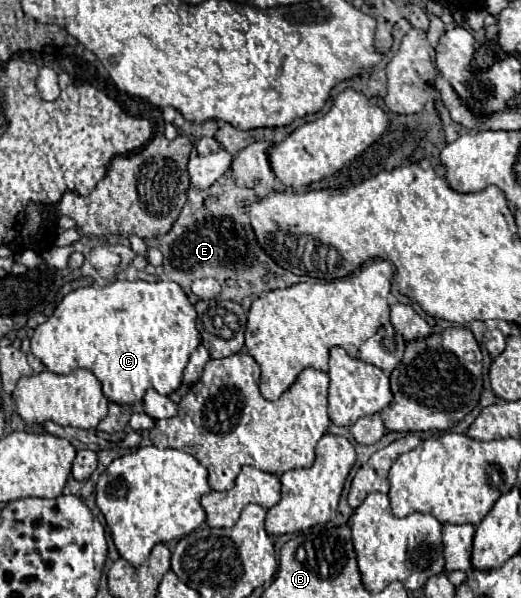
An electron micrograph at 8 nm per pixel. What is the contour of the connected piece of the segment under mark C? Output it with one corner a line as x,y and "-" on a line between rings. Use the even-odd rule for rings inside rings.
115,281
107,287
97,287
97,285
91,285
91,287
83,287
83,289
75,289
71,293
67,293
63,297
63,301
57,305
57,309
53,311
53,315
39,327
35,327
33,331
33,337
31,337
31,353
41,359
41,363
53,371
53,373
71,373
73,369
89,369
101,383
103,387
103,395
113,401
113,403
119,403
119,405
133,405
133,403
139,403
145,395
147,389
155,389
157,393
161,395
171,395
183,381
183,371
187,367
187,361
189,361
189,355
197,349
197,345
201,343
201,335
199,331
195,329
195,319
197,319
197,313
195,313
195,307
189,303
185,291
173,283
173,281
157,281
157,283
147,283
147,281

